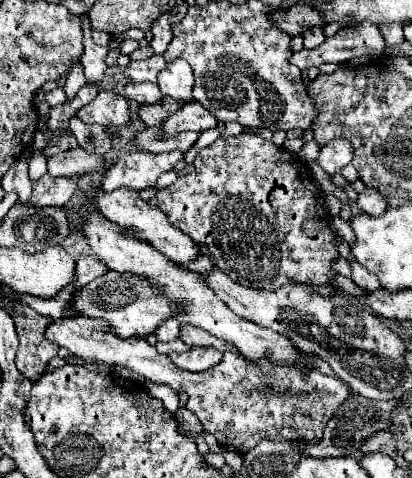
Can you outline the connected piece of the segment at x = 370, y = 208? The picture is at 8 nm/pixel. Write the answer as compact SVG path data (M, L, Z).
M365 189L363 193L359 193L357 205L361 211L365 211L369 215L381 215L389 207L389 201L379 189Z

